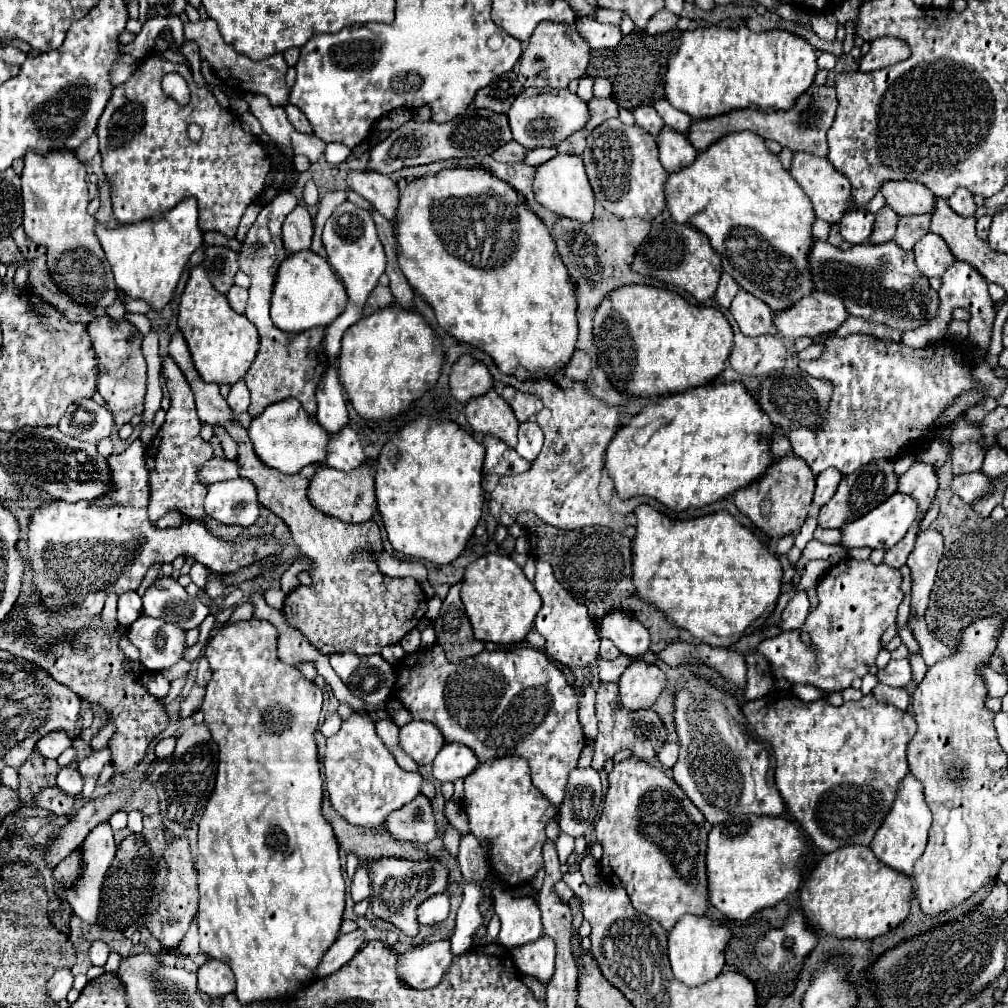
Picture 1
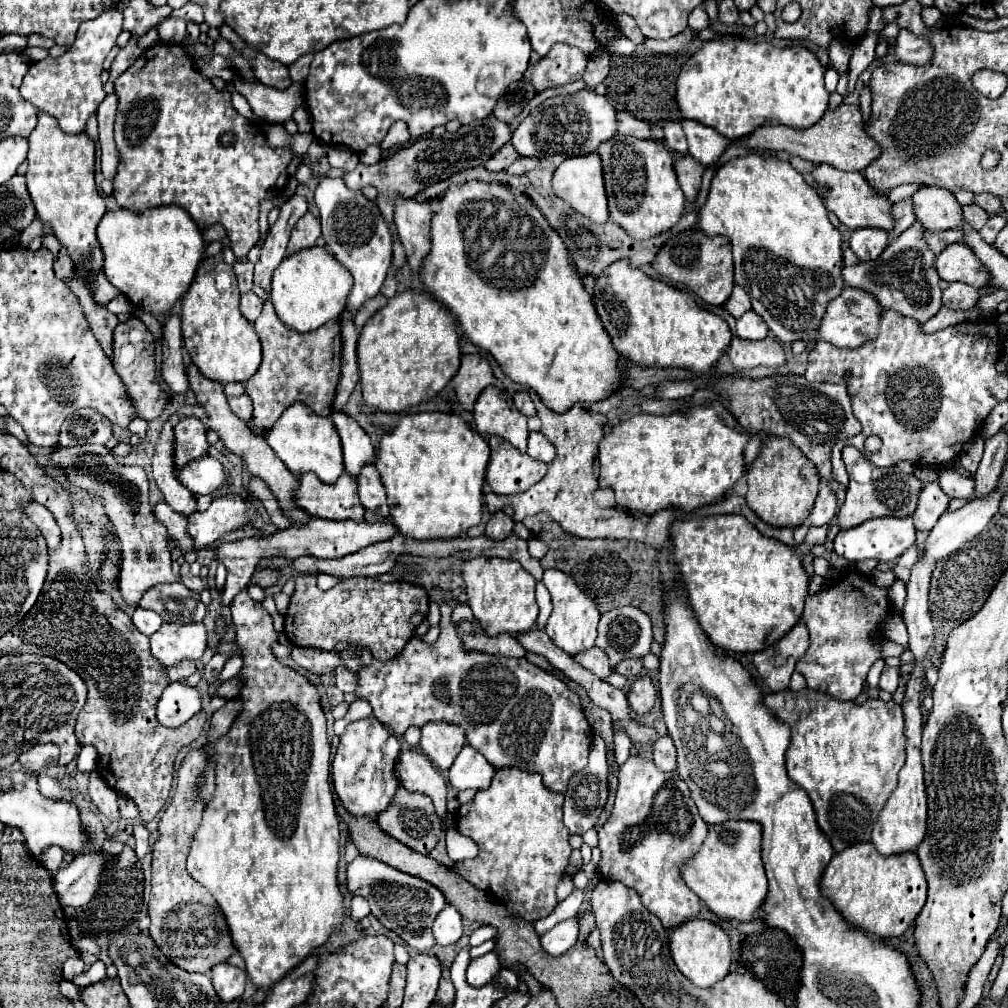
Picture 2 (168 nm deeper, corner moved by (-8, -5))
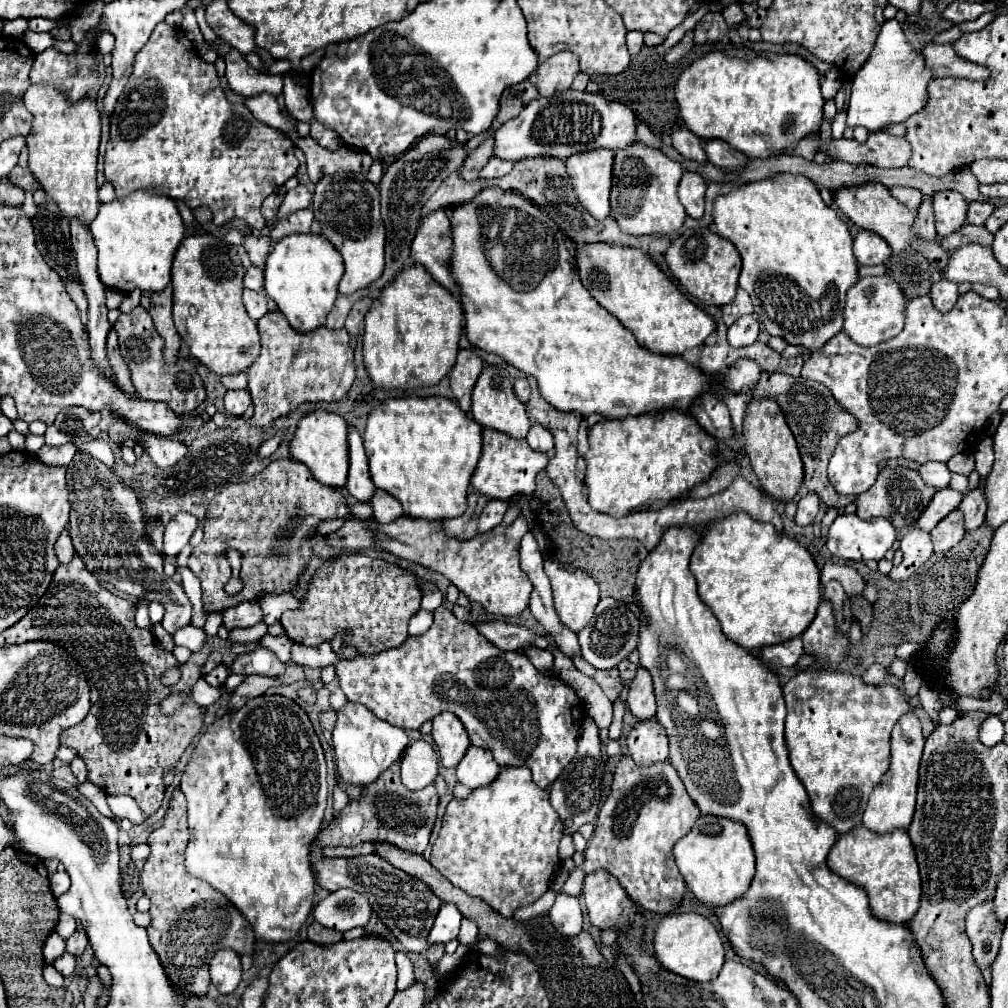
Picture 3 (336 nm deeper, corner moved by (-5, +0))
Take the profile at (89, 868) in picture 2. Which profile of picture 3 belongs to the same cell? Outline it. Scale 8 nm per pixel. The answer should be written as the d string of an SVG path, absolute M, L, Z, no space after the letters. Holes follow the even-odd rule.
M56 870L56 872L50 876L50 890L52 890L52 894L58 898L58 896L62 896L68 888L70 888L70 876L66 874L66 870Z

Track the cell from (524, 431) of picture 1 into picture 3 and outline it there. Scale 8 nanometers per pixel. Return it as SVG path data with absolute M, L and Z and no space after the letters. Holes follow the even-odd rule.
M538 422L530 428L530 432L528 432L528 436L526 436L526 442L528 442L528 446L530 446L532 450L536 450L536 452L550 452L550 450L554 448L554 438L552 438L552 434L550 434L544 426L540 426Z

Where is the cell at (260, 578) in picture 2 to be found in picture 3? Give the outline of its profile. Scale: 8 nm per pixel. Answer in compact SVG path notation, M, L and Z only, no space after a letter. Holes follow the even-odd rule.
M280 458L274 460L266 470L262 470L260 474L252 476L248 482L242 484L232 484L224 490L220 490L206 512L206 526L204 526L204 540L198 548L192 550L192 556L188 560L188 568L202 580L202 590L204 590L204 608L208 612L214 610L224 610L226 606L234 606L234 602L240 602L242 598L258 598L260 592L272 592L272 594L282 594L288 592L298 576L304 572L308 558L312 554L308 544L296 544L302 538L308 538L310 532L314 530L314 526L320 520L328 520L328 518L344 518L350 514L348 502L342 496L342 492L338 488L332 486L324 486L320 482L316 482L310 474L310 470L302 464L296 462L292 458ZM228 550L240 550L244 560L242 560L242 570L240 570L240 580L244 584L242 592L238 594L226 594L224 586L230 580L232 574L222 572L224 564L222 562L208 562L208 558L196 558L200 554L212 554L216 556L216 560L224 560Z

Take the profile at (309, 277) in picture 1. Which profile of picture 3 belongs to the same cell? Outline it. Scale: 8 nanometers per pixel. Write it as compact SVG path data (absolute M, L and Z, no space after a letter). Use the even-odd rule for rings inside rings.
M292 234L290 238L282 238L282 242L278 242L268 254L264 274L266 294L286 314L292 328L298 332L310 332L326 322L326 316L334 306L338 284L344 276L344 262L324 236Z

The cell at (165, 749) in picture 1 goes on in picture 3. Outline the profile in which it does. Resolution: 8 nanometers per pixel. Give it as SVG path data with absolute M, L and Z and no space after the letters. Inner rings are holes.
M174 788L164 816L164 824L156 828L150 838L150 856L142 870L142 888L150 898L150 926L148 936L150 944L166 966L166 974L180 988L196 994L208 992L208 962L222 950L230 948L240 954L254 952L254 932L250 924L242 920L242 914L228 902L224 894L214 890L204 880L192 878L184 872L184 848L188 842L186 826L186 798L178 788Z

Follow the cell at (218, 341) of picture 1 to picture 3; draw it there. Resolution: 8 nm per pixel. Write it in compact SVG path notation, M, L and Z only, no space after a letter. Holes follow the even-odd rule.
M214 234L186 236L186 242L182 242L174 258L172 288L174 288L176 330L180 338L190 346L190 356L218 376L246 372L260 354L260 334L258 334L256 322L246 314L242 306L242 274L244 274L244 268L236 254L236 248L226 244L222 238Z

